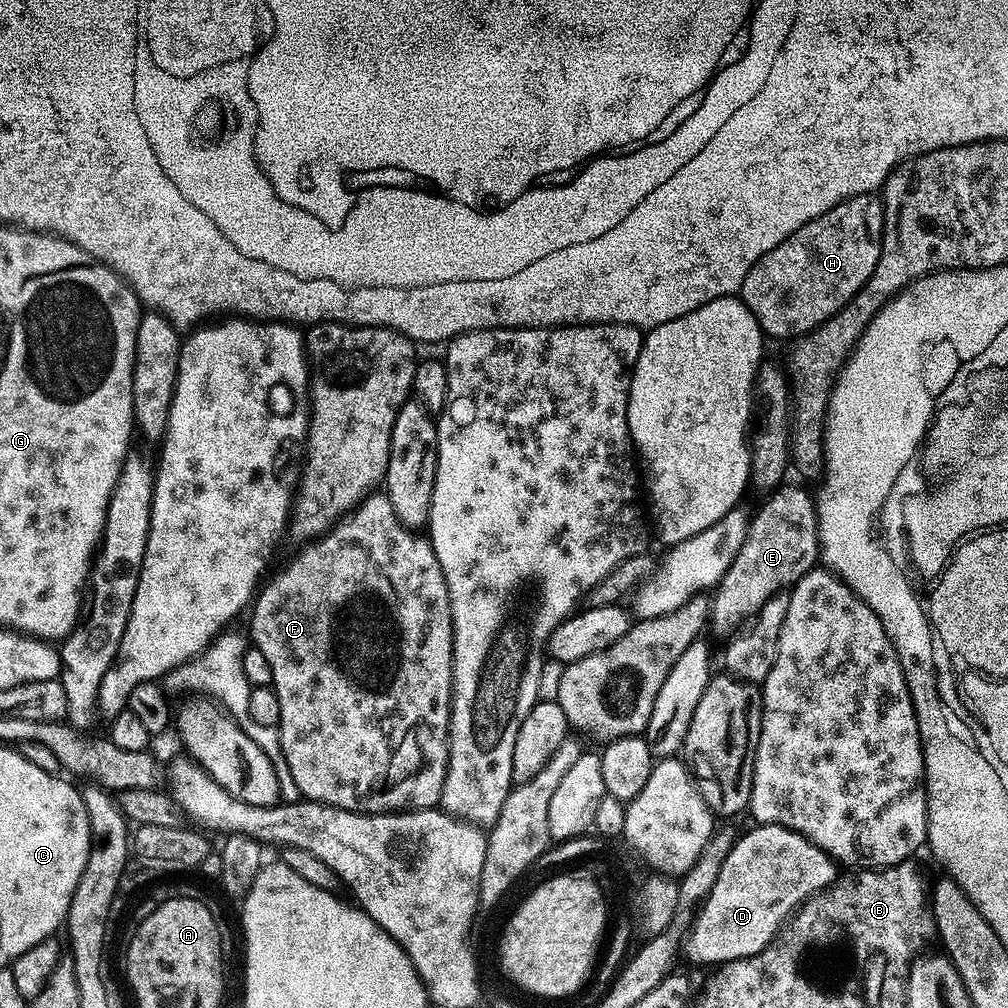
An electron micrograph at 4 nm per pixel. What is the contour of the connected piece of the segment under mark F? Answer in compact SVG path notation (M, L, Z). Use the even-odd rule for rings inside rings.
M376 495L365 496L351 515L341 519L327 534L309 543L312 544L309 548L302 549L265 588L263 585L259 589L258 597L250 608L250 613L252 612L250 640L255 648L266 654L266 662L270 662L272 671L271 687L276 689L280 705L284 704L284 715L280 717L279 727L279 755L282 758L284 756L284 764L288 767L297 790L304 795L301 797L305 801L317 804L327 804L332 800L328 805L329 808L344 808L347 812L395 814L401 810L436 808L440 804L442 776L446 772L445 704L448 702L448 690L452 682L452 607L448 596L402 596L402 594L448 594L448 587L444 581L442 566L432 549L432 542L423 535L420 537L418 536L420 534L413 534L400 523L387 495ZM398 612L436 612L436 614L408 616L408 620L398 620Z

